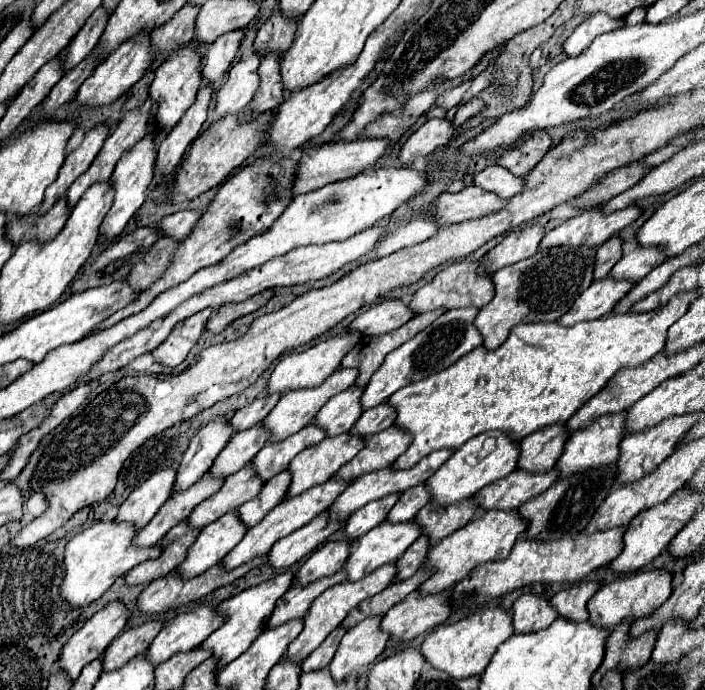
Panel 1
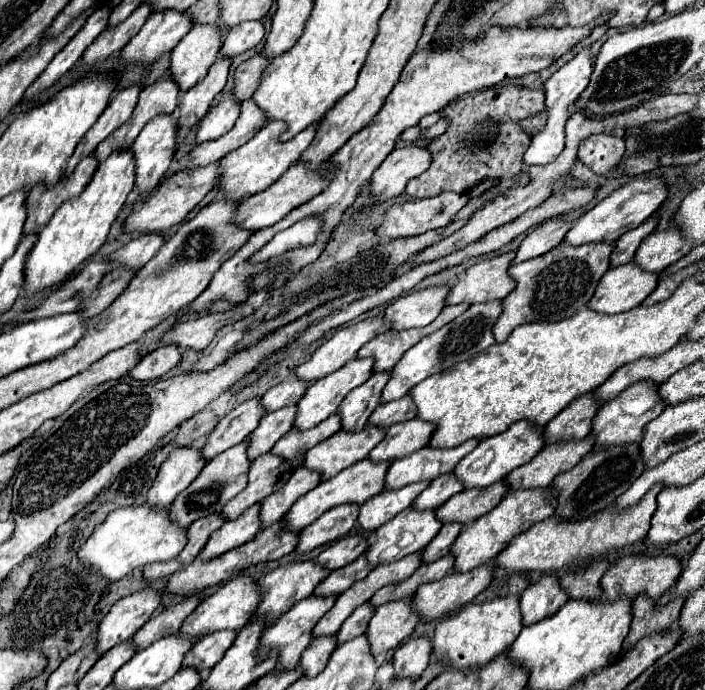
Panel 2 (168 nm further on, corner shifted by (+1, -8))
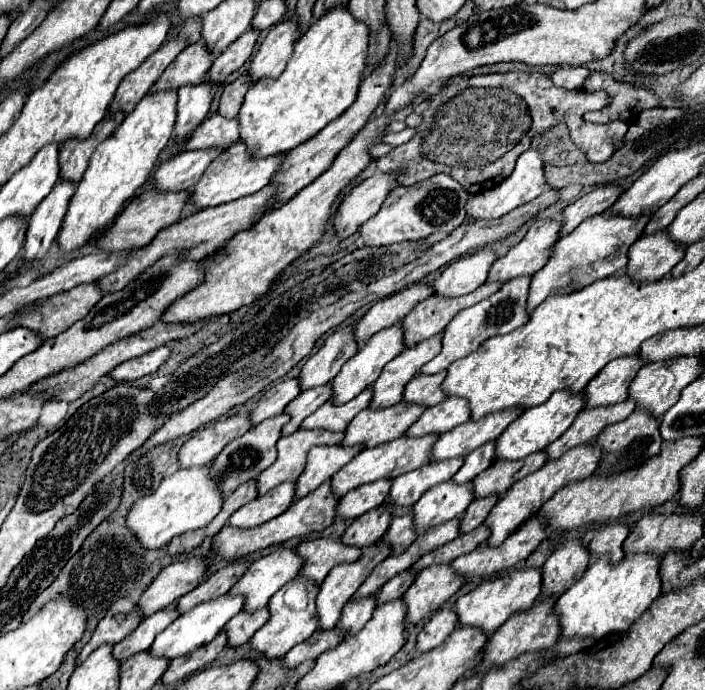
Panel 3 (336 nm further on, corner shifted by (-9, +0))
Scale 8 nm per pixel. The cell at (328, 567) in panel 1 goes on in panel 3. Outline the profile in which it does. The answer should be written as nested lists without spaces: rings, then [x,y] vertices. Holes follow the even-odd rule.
[[[386,504],[378,506],[376,510],[370,510],[366,514],[362,514],[360,518],[356,518],[344,532],[342,542],[348,546],[358,546],[358,548],[368,548],[370,544],[374,544],[376,540],[380,540],[388,526],[390,526],[390,510]]]

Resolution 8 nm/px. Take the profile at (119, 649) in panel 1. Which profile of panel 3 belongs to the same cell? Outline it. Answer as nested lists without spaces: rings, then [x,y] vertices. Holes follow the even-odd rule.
[[[236,560],[236,562],[226,564],[224,568],[216,570],[204,582],[200,582],[192,592],[184,594],[178,600],[178,610],[184,614],[184,612],[192,610],[200,602],[206,602],[206,600],[212,600],[212,598],[218,598],[218,596],[226,594],[240,580],[240,576],[244,576],[246,568],[248,568],[248,562]]]

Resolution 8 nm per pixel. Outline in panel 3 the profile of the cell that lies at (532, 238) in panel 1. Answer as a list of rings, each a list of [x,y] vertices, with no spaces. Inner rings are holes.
[[[608,184],[608,186],[600,186],[600,188],[592,190],[590,194],[582,196],[582,198],[578,198],[576,202],[572,202],[570,206],[566,206],[564,218],[562,218],[564,228],[562,228],[560,236],[570,234],[580,222],[592,218],[594,214],[600,214],[600,212],[608,210],[622,192],[624,192],[624,190],[622,190],[620,186]],[[610,186],[614,186],[614,188],[610,188]]]

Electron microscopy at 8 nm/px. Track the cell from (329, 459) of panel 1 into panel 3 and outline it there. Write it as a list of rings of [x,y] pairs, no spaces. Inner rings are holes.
[[[398,402],[388,408],[366,408],[346,428],[342,446],[366,444],[366,448],[374,448],[376,444],[396,440],[406,434],[424,410],[426,406],[408,402]]]

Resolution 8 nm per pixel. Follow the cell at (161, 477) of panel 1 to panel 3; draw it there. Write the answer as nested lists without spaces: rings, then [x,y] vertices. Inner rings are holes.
[[[248,412],[228,416],[224,420],[216,420],[214,424],[204,426],[180,448],[180,468],[204,466],[212,462],[228,446],[228,442],[246,434],[250,428],[252,422],[248,422]]]

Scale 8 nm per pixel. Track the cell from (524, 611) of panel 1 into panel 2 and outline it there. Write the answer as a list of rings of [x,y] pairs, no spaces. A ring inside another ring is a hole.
[[[542,576],[536,584],[530,584],[520,596],[522,624],[530,626],[556,614],[556,610],[560,610],[566,600],[568,596],[560,588],[560,584],[552,576]]]

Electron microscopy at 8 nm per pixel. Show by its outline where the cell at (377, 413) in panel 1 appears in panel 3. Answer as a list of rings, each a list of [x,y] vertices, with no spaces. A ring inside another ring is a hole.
[[[446,370],[444,372],[438,372],[438,374],[418,374],[414,376],[406,390],[404,390],[404,400],[412,402],[412,404],[424,404],[424,406],[436,406],[438,402],[446,400],[444,396],[444,390],[440,388],[442,380],[446,376]]]

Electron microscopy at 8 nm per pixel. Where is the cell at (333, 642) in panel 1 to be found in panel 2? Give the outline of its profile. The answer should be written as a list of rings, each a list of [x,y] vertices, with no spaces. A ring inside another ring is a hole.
[[[368,602],[362,604],[362,606],[358,606],[352,612],[352,616],[338,630],[338,634],[336,634],[336,646],[342,646],[344,642],[348,642],[352,638],[362,636],[364,630],[366,630],[366,626],[368,626],[368,620],[372,618],[372,614],[374,614],[374,608]]]

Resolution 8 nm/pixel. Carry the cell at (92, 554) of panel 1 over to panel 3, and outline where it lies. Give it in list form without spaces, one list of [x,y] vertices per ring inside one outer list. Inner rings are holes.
[[[212,464],[200,468],[180,468],[168,474],[156,492],[134,502],[128,512],[128,528],[144,548],[162,548],[182,532],[204,528],[220,512],[224,496],[210,470]]]

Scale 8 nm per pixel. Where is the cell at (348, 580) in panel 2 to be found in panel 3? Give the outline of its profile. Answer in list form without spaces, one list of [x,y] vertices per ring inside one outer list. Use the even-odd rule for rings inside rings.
[[[404,514],[392,520],[384,540],[394,544],[394,552],[392,554],[400,554],[402,550],[406,550],[414,540],[416,540],[416,530],[412,528],[412,514]]]

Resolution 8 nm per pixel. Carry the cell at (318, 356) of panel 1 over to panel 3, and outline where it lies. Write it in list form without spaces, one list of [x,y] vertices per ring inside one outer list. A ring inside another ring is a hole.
[[[418,282],[418,284],[412,284],[404,290],[400,290],[398,294],[392,294],[392,298],[388,296],[388,298],[376,302],[356,324],[354,336],[356,336],[358,344],[366,342],[376,332],[400,322],[416,304],[420,304],[422,300],[426,300],[432,294],[434,294],[432,284]]]

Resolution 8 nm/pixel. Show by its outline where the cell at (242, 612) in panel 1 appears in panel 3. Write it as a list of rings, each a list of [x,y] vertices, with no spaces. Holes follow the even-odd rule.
[[[328,536],[302,540],[298,546],[298,554],[306,558],[300,574],[314,580],[316,584],[322,584],[334,566],[358,560],[362,556],[362,548],[344,546],[344,542],[338,536]]]

